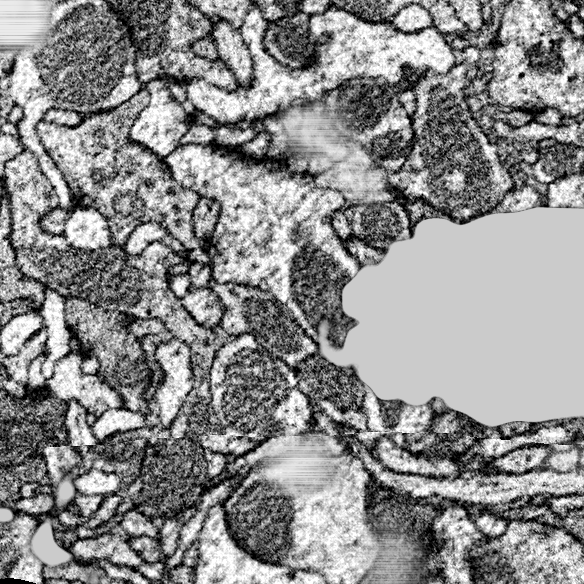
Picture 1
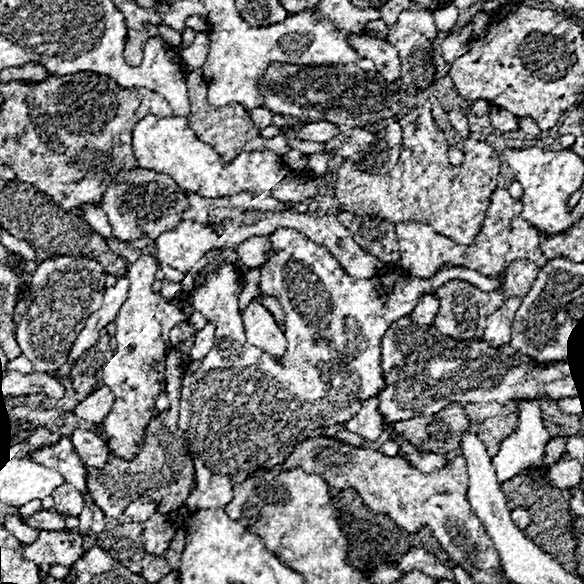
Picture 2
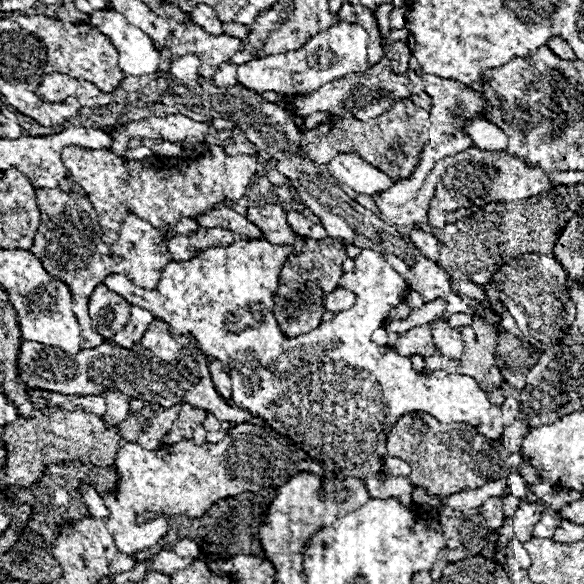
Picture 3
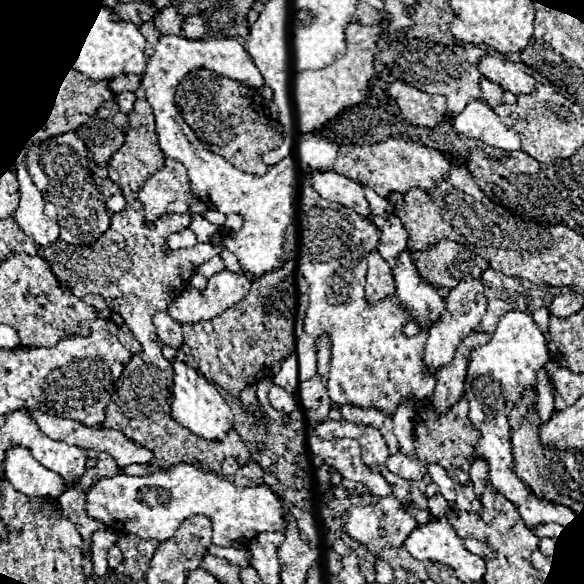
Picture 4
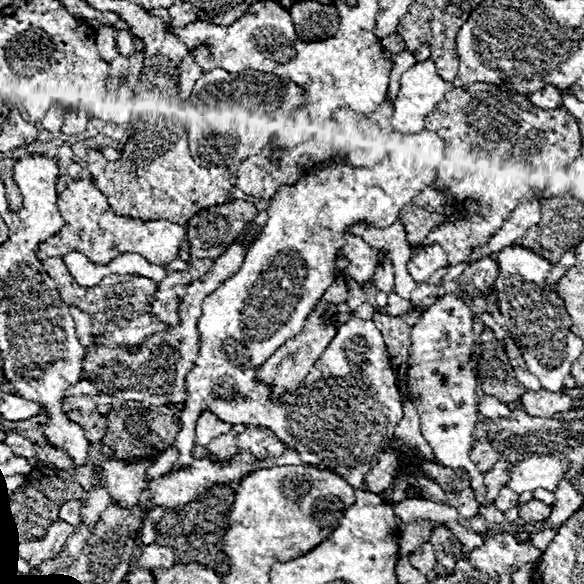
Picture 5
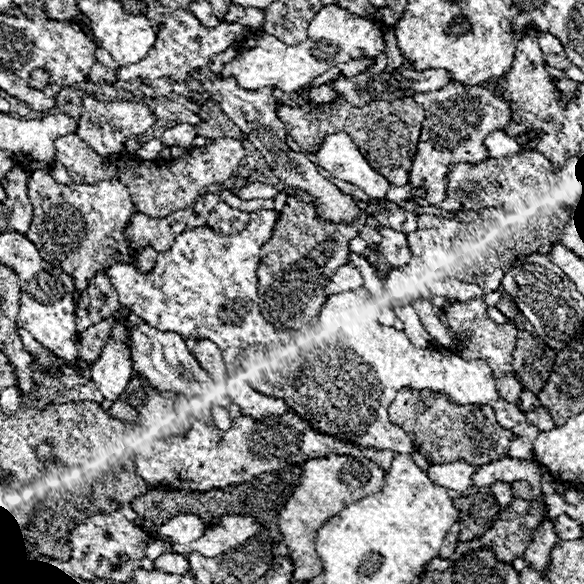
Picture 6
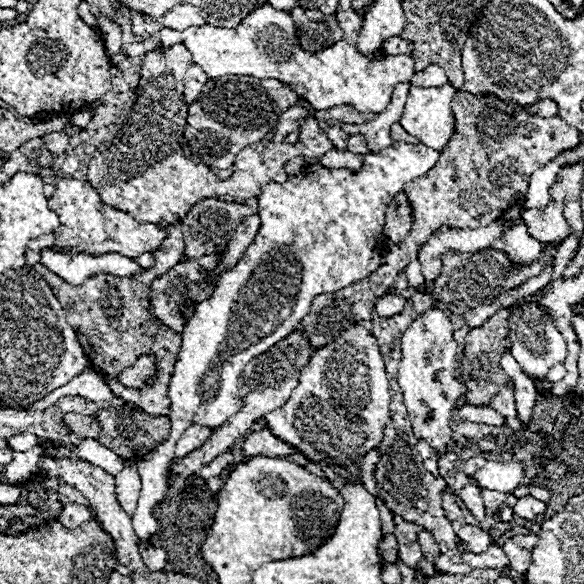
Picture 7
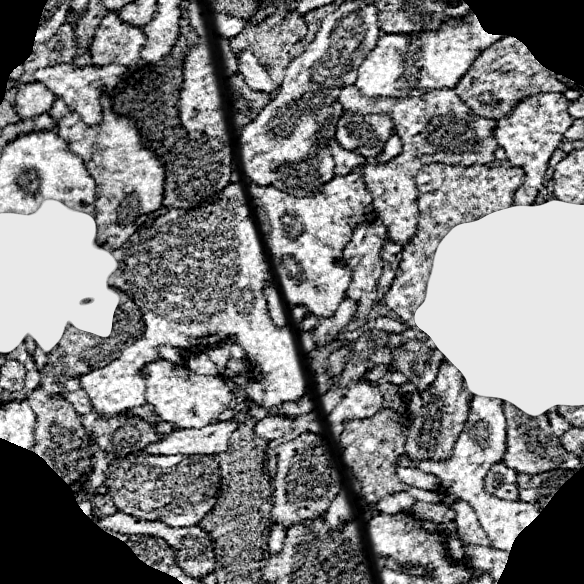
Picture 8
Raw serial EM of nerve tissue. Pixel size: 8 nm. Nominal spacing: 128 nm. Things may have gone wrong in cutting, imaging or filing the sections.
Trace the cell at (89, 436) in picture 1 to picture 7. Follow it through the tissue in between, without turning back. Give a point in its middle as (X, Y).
(526, 392)

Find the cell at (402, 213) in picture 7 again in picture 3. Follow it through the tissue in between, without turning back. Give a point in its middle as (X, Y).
(488, 177)

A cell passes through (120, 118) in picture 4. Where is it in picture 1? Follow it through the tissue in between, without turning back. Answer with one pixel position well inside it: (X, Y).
(105, 335)

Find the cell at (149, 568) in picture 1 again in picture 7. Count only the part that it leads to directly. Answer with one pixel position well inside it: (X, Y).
(472, 540)

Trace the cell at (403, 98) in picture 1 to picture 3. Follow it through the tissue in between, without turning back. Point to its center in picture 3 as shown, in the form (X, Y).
(303, 11)

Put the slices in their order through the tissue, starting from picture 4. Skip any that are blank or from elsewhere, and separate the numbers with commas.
4, 6, 3, 8, 2, 5, 7, 1

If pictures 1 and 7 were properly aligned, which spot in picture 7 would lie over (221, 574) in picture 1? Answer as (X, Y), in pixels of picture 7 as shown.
(349, 574)

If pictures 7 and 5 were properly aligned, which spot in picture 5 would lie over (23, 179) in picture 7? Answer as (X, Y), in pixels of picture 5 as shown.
(31, 180)

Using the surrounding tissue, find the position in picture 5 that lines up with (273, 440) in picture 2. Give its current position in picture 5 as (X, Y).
(310, 433)

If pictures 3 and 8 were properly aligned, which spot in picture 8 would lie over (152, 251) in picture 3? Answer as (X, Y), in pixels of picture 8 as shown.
(398, 199)

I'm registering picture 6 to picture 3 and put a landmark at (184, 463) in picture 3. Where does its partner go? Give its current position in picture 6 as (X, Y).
(189, 449)

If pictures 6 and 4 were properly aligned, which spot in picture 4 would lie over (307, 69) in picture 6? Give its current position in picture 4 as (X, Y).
(195, 491)

